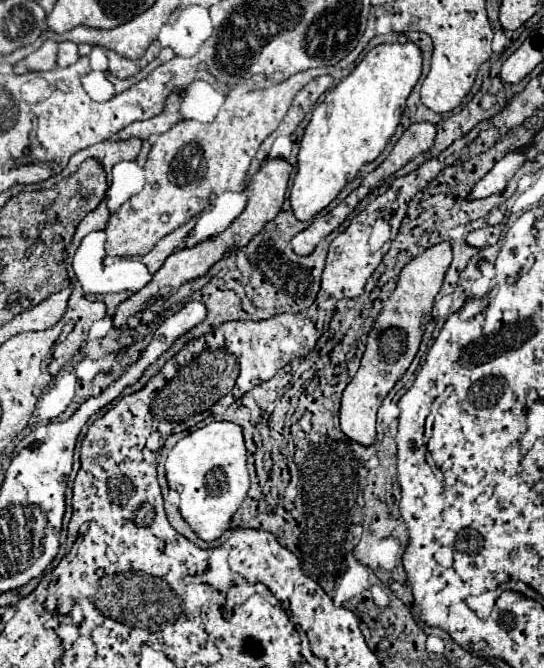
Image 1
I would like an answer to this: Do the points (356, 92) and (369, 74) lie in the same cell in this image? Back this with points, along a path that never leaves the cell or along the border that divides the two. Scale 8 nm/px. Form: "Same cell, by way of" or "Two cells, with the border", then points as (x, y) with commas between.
Same cell, by way of (368, 87)

